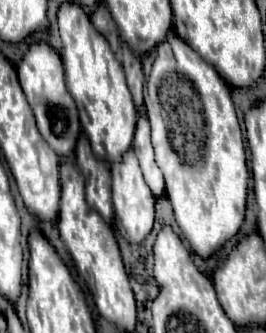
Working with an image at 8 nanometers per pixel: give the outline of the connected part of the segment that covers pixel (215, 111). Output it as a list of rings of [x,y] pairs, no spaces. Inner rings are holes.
[[[174,31],[168,33],[156,50],[146,54],[142,63],[146,78],[146,110],[152,124],[156,162],[166,178],[166,196],[174,208],[176,222],[184,232],[186,240],[190,242],[192,250],[200,258],[208,258],[240,230],[248,196],[246,152],[238,116],[230,98],[230,88],[210,64],[206,64],[204,70],[202,58],[186,42],[182,42],[182,38],[178,38]]]

